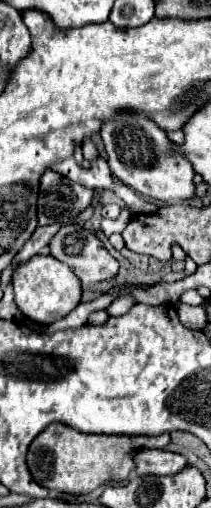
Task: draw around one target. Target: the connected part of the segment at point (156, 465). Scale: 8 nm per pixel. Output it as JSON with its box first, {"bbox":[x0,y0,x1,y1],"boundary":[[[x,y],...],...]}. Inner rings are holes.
{"bbox":[136,450,188,474],"boundary":[[[144,450],[136,454],[136,472],[138,474],[178,474],[188,468],[188,460],[182,454],[170,450]]]}

